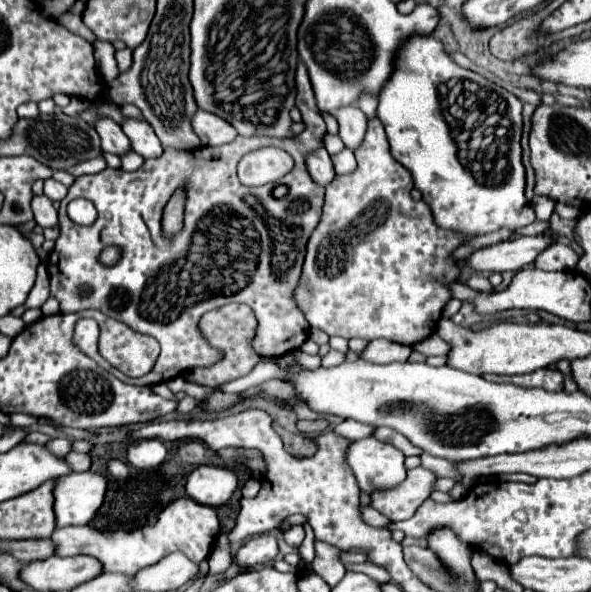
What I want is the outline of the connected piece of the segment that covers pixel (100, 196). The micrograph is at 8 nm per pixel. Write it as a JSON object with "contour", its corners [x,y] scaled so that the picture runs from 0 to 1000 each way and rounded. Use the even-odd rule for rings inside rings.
{"contour":[[[506,103],[503,120],[499,120],[499,150],[503,164],[499,174],[509,184],[516,218],[509,228],[496,235],[465,235],[465,231],[401,231],[394,242],[371,245],[371,248],[337,248],[323,257],[296,255],[296,252],[279,252],[274,264],[262,269],[247,269],[237,285],[215,292],[205,284],[190,285],[181,282],[161,296],[144,296],[130,299],[127,309],[117,316],[113,333],[103,340],[100,350],[100,380],[103,380],[103,397],[93,407],[93,421],[83,431],[80,454],[83,454],[83,471],[86,471],[86,502],[93,502],[103,515],[103,529],[124,529],[134,522],[168,522],[174,532],[198,539],[212,549],[218,549],[232,563],[245,563],[266,573],[272,583],[269,606],[255,630],[222,640],[208,633],[205,627],[191,623],[184,613],[178,623],[191,630],[198,640],[208,647],[225,647],[225,650],[262,650],[283,640],[293,640],[316,623],[327,620],[350,620],[365,613],[377,596],[355,586],[355,583],[337,566],[333,559],[333,542],[347,525],[367,522],[381,512],[401,508],[415,512],[428,522],[435,535],[435,569],[428,569],[428,586],[435,596],[448,603],[475,603],[482,596],[492,596],[513,583],[519,573],[519,542],[506,519],[496,508],[496,488],[503,485],[506,465],[509,465],[509,448],[516,434],[516,410],[540,377],[543,367],[543,350],[547,350],[547,329],[550,319],[533,313],[519,279],[516,265],[550,245],[550,208],[547,198],[536,188],[530,150],[523,140],[523,127],[516,110]],[[465,245],[472,252],[482,252],[496,269],[499,282],[492,292],[486,292],[475,306],[469,309],[452,309],[445,316],[415,316],[401,306],[401,275],[404,269],[435,248],[452,248]],[[299,313],[313,313],[316,319],[316,343],[313,343],[313,383],[310,390],[293,404],[279,404],[272,397],[272,356],[283,343],[283,336],[299,319]],[[127,333],[144,333],[151,336],[161,353],[164,353],[164,370],[157,380],[140,383],[127,380],[117,363],[113,363],[113,346]],[[465,397],[469,397],[469,458],[462,444],[465,431]],[[178,417],[201,417],[205,434],[195,448],[174,448],[168,441],[171,424]],[[347,438],[377,438],[374,458],[354,458],[350,448],[343,444]],[[140,488],[151,488],[147,498],[140,498]]]}

